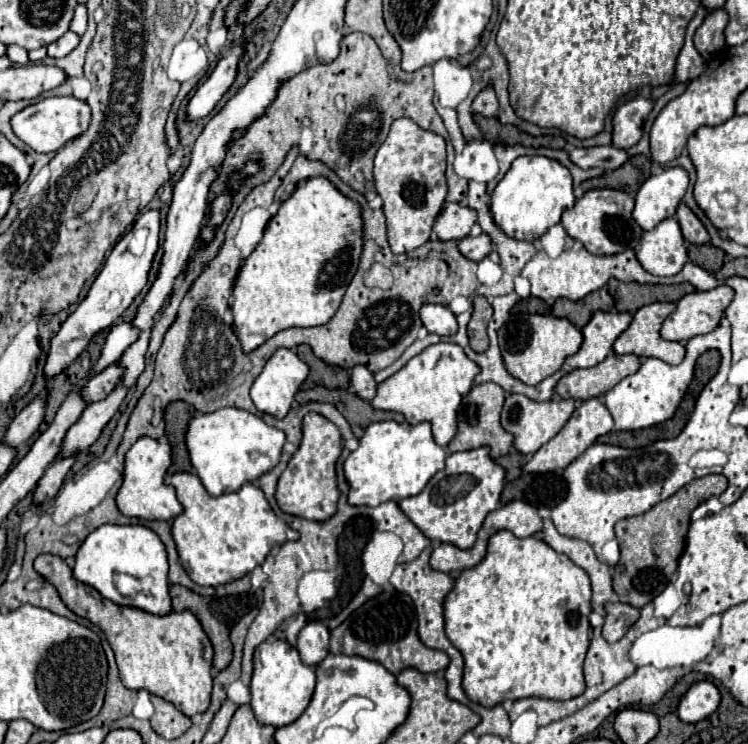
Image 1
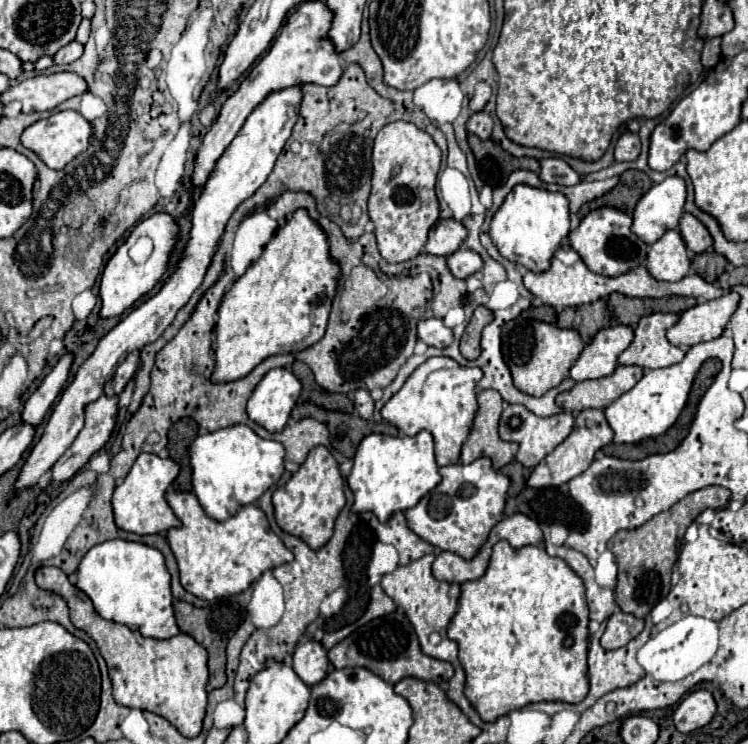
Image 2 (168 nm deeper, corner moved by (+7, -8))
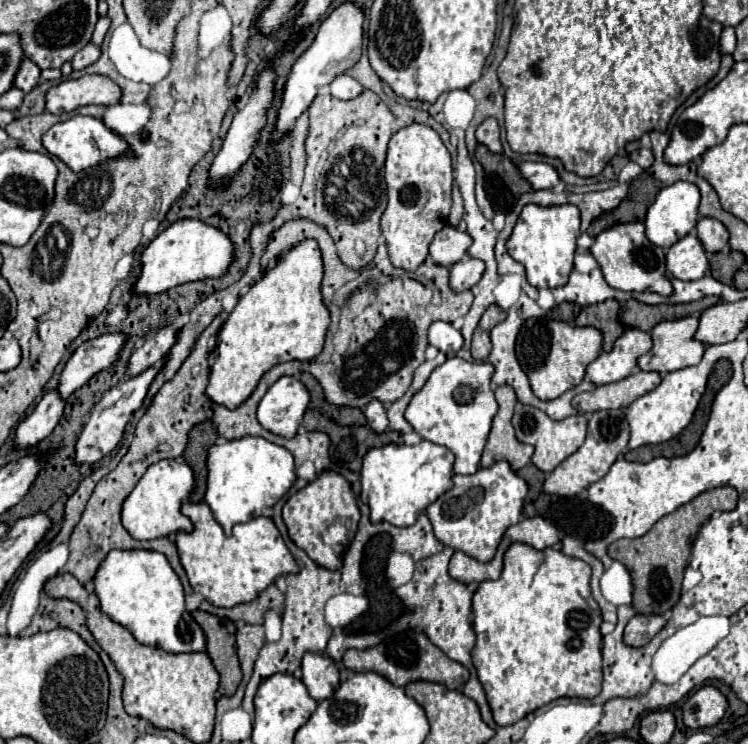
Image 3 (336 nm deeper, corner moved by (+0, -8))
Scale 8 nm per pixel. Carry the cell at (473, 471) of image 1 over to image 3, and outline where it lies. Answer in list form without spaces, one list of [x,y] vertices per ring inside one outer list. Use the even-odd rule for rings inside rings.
[[[497,462],[491,468],[481,468],[473,476],[453,476],[453,484],[449,492],[427,508],[435,536],[453,550],[461,550],[479,562],[489,562],[497,552],[505,528],[517,524],[521,518],[529,490],[527,482],[519,478],[507,462]]]

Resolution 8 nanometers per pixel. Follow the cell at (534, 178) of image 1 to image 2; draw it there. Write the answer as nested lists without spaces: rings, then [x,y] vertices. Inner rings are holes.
[[[516,184],[496,210],[488,234],[504,258],[520,262],[528,270],[544,272],[550,266],[554,250],[570,232],[568,214],[568,200],[562,196],[562,192],[548,192],[544,188]]]

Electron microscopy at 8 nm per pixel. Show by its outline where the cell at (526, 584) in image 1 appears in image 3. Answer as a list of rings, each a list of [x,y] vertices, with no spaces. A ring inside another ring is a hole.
[[[511,544],[505,552],[505,568],[499,580],[485,580],[473,594],[473,630],[477,644],[473,664],[485,688],[493,718],[499,726],[515,724],[529,712],[557,698],[595,698],[601,692],[601,610],[589,588],[591,568],[555,548],[535,550],[527,544]]]

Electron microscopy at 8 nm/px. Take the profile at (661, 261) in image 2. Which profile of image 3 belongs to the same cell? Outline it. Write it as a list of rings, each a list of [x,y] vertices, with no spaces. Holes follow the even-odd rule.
[[[695,232],[687,234],[667,250],[667,270],[679,280],[699,280],[707,274],[709,260]]]

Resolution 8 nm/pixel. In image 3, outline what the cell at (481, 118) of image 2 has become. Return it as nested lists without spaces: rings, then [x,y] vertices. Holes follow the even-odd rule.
[[[487,118],[479,128],[477,128],[477,142],[487,146],[491,152],[501,154],[501,138],[499,138],[499,124],[495,118]]]

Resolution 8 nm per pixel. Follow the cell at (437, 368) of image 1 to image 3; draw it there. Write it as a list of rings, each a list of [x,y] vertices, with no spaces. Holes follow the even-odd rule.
[[[449,358],[443,366],[437,366],[427,384],[413,396],[407,406],[405,418],[413,430],[429,442],[441,444],[455,454],[455,474],[473,474],[479,470],[481,452],[485,448],[493,416],[497,414],[495,394],[491,390],[493,364],[489,362],[467,362],[463,358]],[[459,386],[469,386],[475,392],[471,404],[457,404],[455,390]]]

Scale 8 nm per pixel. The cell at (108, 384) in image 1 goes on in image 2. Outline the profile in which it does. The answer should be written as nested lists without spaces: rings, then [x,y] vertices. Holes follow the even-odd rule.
[[[132,352],[114,372],[114,388],[112,388],[112,380],[106,382],[104,386],[104,396],[116,396],[122,392],[122,388],[126,386],[128,380],[132,380],[134,372],[138,368],[138,352]]]

